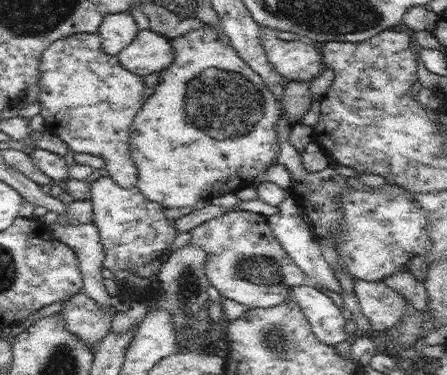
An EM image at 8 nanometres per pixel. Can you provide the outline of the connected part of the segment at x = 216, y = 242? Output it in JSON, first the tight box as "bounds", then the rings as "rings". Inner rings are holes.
{"bounds":[190,209,308,308],"rings":[[[233,209],[202,222],[190,233],[190,242],[206,252],[204,267],[210,284],[219,290],[222,297],[249,308],[269,308],[281,304],[291,298],[293,287],[308,280],[273,234],[264,214]]]}

